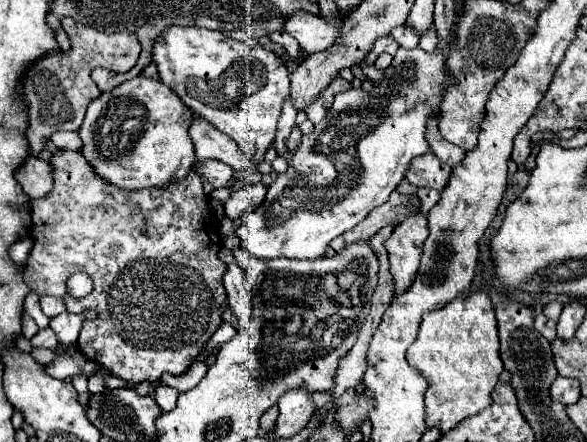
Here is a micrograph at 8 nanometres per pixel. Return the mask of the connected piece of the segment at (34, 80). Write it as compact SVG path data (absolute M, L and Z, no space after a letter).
M64 18L64 30L70 36L72 50L48 54L46 58L34 62L24 78L24 100L28 106L28 138L30 156L38 156L54 132L60 130L80 130L86 106L100 96L96 82L90 78L96 66L108 68L112 72L128 72L140 56L140 42L136 34L130 32L98 32L90 26L82 26L72 18Z

